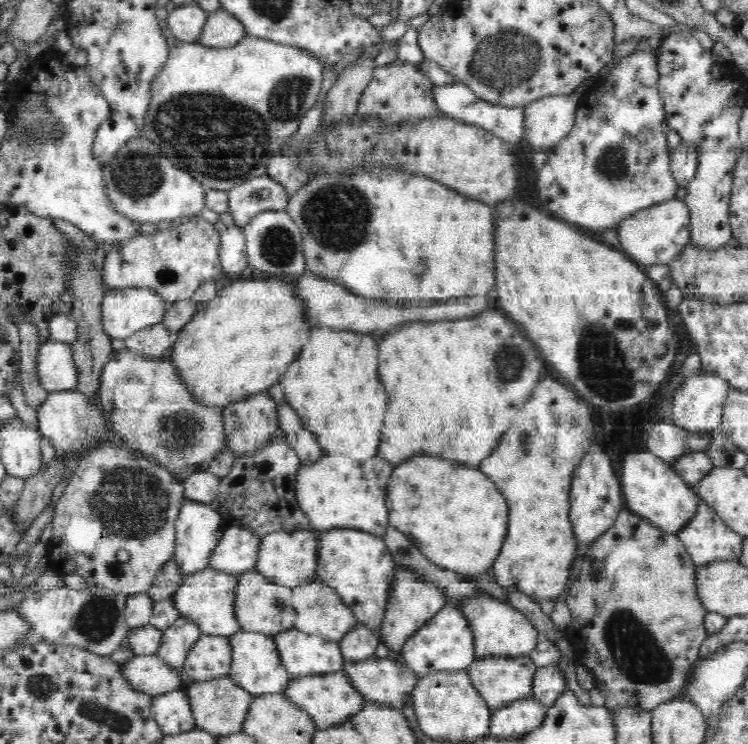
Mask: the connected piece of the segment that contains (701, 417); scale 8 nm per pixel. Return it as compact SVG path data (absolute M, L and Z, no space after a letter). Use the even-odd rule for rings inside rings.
M698 369L696 374L685 378L681 383L678 385L678 390L672 394L672 423L685 432L697 435L704 435L718 429L722 420L724 404L731 389L729 382L716 375L706 374L703 369Z

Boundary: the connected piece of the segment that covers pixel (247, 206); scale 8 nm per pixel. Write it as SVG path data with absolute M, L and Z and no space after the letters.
M262 174L227 190L228 214L238 226L245 227L254 216L267 210L285 210L289 198L285 188Z

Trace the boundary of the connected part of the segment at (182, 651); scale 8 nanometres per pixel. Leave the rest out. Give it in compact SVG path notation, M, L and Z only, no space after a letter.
M180 615L176 622L172 623L172 626L168 626L162 631L162 642L155 654L160 655L172 667L182 671L181 667L189 650L201 635L199 625L194 619Z

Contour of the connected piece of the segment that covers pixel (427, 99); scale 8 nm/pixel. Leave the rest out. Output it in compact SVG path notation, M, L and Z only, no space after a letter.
M396 59L385 66L376 67L372 80L360 96L355 118L359 120L381 120L381 124L392 132L398 130L400 124L420 124L427 118L444 116L434 101L434 84L426 78L415 64Z

